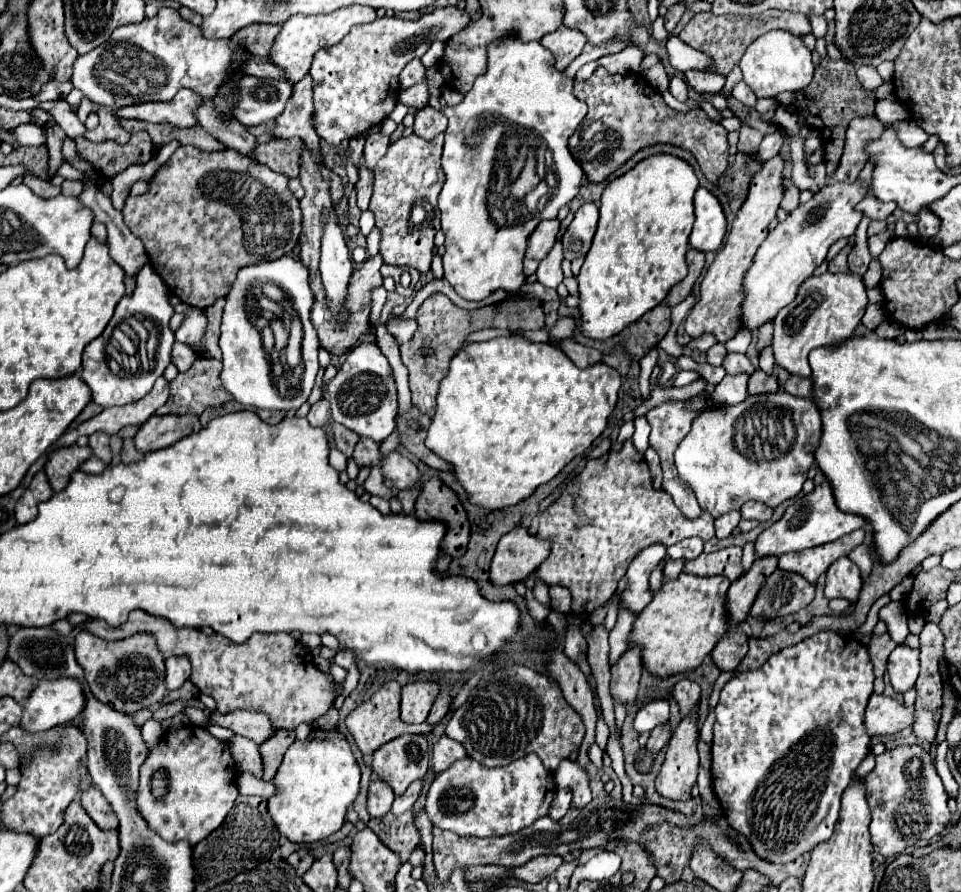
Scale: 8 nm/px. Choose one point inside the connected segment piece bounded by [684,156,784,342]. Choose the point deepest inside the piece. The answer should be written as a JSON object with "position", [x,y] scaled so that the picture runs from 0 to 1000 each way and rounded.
{"position":[746,348]}

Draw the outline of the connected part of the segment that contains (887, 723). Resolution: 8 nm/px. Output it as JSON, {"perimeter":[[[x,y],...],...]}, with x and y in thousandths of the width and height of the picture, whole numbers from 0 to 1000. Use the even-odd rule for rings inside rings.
{"perimeter":[[[907,778],[901,794],[901,818],[905,825],[934,823],[951,812],[951,794],[943,794],[930,783]]]}

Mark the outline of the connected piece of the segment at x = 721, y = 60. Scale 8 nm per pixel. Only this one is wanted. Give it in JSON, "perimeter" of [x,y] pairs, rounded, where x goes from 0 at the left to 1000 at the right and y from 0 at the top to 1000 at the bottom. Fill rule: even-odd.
{"perimeter":[[[799,11],[795,16],[791,16],[789,20],[772,20],[772,18],[743,18],[743,16],[737,16],[737,13],[730,13],[730,16],[724,16],[716,27],[714,31],[710,34],[708,38],[708,45],[733,61],[737,61],[743,70],[745,70],[745,83],[751,83],[755,85],[764,72],[770,70],[772,61],[776,58],[776,54],[793,38],[797,38],[799,34],[807,34],[807,31],[814,31],[814,34],[820,34],[828,40],[837,40],[837,38],[843,38],[843,25],[839,18],[835,16],[824,16],[824,13],[812,13],[812,11]]]}

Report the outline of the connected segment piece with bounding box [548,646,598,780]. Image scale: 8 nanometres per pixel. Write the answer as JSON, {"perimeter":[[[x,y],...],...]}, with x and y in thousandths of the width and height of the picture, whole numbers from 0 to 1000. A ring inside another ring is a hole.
{"perimeter":[[[579,724],[574,729],[574,740],[570,744],[570,753],[583,767],[589,787],[608,807],[610,825],[608,825],[608,832],[604,836],[600,854],[612,865],[615,874],[620,870],[622,861],[611,846],[612,836],[618,834],[618,816],[620,816],[620,794],[618,794],[618,780],[616,780],[614,767],[612,767],[610,758],[606,756],[606,751],[593,738],[589,738],[589,733],[585,731],[583,724]]]}

